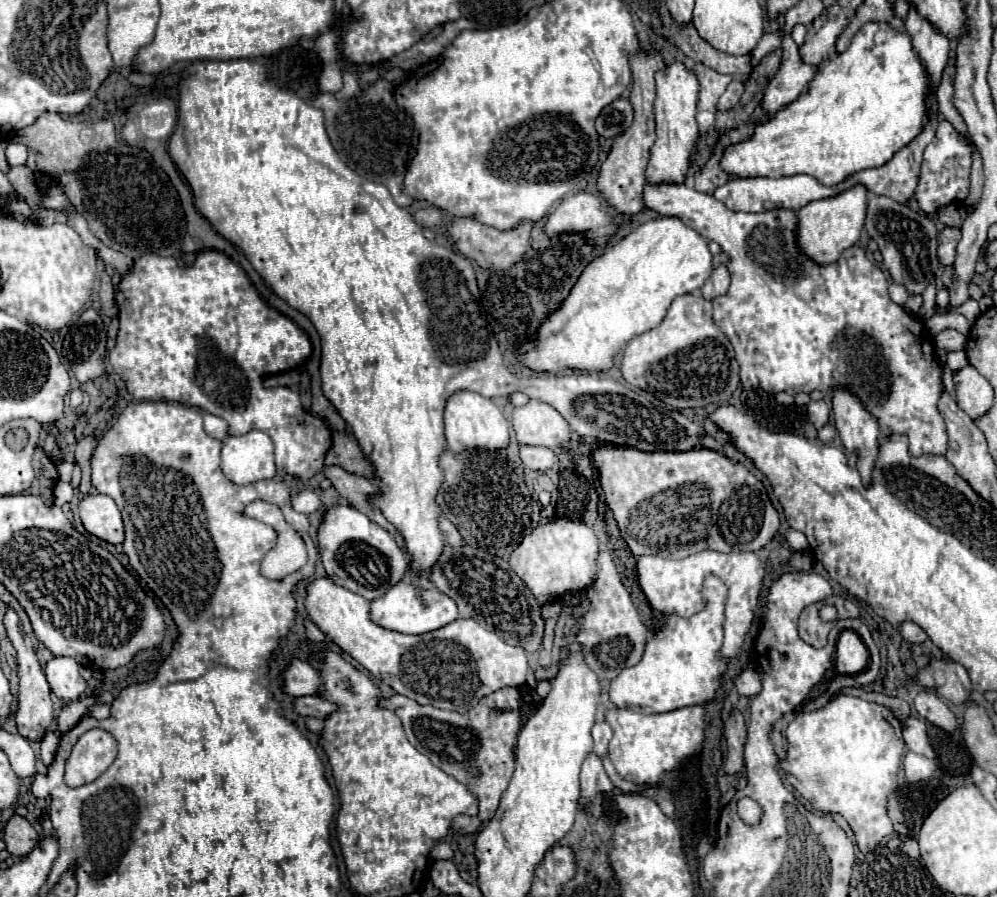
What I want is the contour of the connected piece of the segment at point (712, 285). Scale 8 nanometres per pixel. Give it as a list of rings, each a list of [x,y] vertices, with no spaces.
[[[719,265],[719,267],[713,271],[713,275],[705,281],[701,293],[703,293],[705,299],[711,301],[711,299],[715,299],[715,297],[719,297],[719,295],[725,295],[727,289],[729,289],[729,271],[727,271],[725,265]]]

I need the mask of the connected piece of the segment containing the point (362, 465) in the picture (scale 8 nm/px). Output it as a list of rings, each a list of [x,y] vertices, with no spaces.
[[[333,431],[333,447],[327,451],[325,457],[327,465],[339,465],[345,471],[365,477],[365,479],[375,479],[375,467],[365,455],[361,453],[361,447],[357,439],[349,435],[341,435],[339,431]]]

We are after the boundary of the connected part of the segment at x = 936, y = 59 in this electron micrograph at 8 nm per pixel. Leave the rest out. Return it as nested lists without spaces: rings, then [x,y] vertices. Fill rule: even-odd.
[[[911,5],[905,27],[909,35],[913,35],[913,47],[921,55],[921,61],[925,63],[929,77],[933,79],[933,89],[937,87],[943,67],[947,65],[947,53],[949,53],[949,39],[939,33],[923,15],[917,13],[917,9]]]

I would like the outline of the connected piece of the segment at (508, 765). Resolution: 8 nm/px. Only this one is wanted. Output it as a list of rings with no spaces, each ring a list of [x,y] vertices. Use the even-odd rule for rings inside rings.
[[[503,687],[493,695],[487,695],[469,711],[469,715],[459,715],[453,711],[441,711],[435,707],[423,707],[405,695],[381,697],[379,707],[393,711],[405,729],[409,743],[427,755],[437,767],[453,775],[459,781],[471,781],[471,791],[479,797],[479,813],[471,817],[458,815],[451,823],[451,829],[459,835],[477,833],[481,823],[489,821],[497,807],[499,799],[509,785],[509,779],[515,769],[515,743],[521,729],[521,693],[517,687]]]

